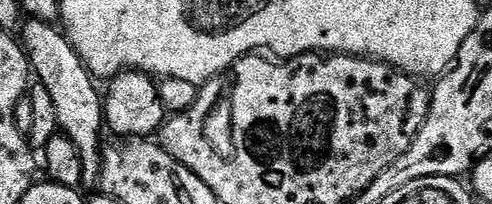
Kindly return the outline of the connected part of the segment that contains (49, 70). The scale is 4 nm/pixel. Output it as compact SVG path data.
M29 18L23 24L23 31L22 46L31 70L53 98L54 109L58 109L60 131L73 143L81 158L81 184L95 188L99 184L100 173L104 170L104 151L100 147L100 138L106 135L106 124L101 88L100 91L96 88L97 80L88 71L88 66L74 49L67 34L57 24Z

